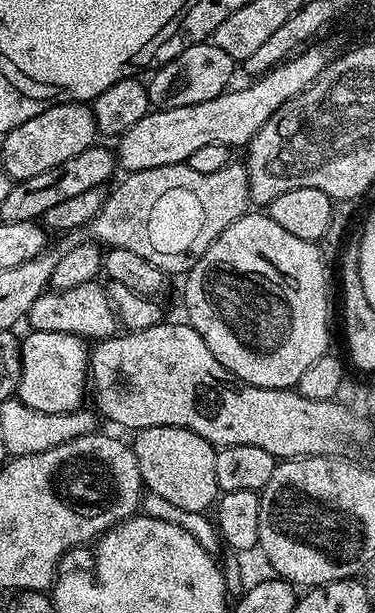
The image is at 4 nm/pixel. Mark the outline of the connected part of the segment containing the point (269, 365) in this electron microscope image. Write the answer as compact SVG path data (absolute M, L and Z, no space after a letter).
M249 212L243 214L238 220L234 220L234 224L230 224L230 228L226 228L226 232L222 232L222 236L218 236L218 240L214 240L214 244L210 244L210 248L206 248L206 252L196 261L194 268L188 271L183 279L183 282L185 281L184 306L188 309L186 321L189 326L193 326L199 332L202 340L206 340L206 348L210 348L210 352L214 352L214 360L218 360L218 364L222 364L222 368L226 368L234 377L241 378L243 382L248 382L252 386L261 386L267 390L287 390L296 387L298 380L302 380L302 372L306 372L306 368L310 368L310 364L314 364L314 360L329 353L328 272L330 270L325 265L317 243L298 240L298 236L293 236L290 232L286 232L286 228L274 224L274 220L268 217L267 213L256 213L260 214Z

